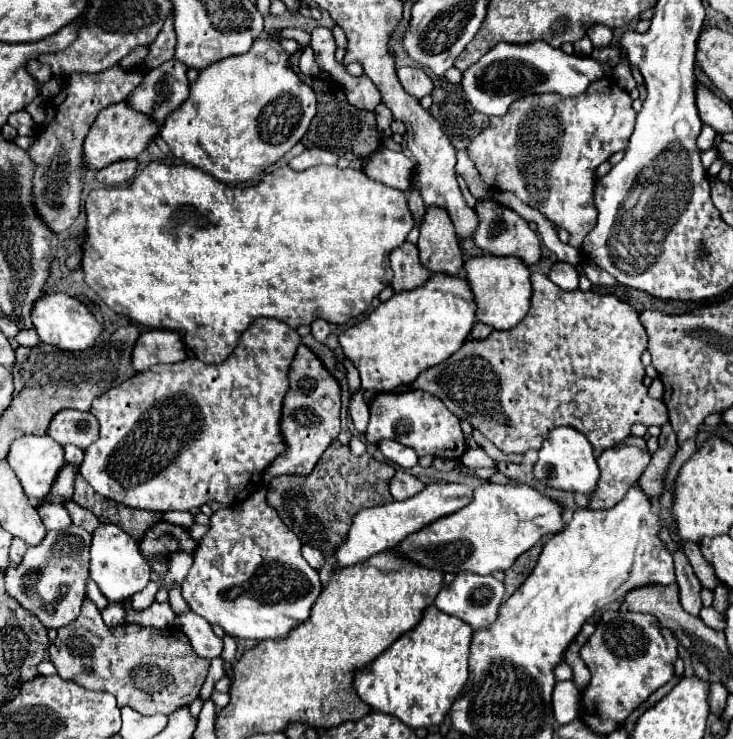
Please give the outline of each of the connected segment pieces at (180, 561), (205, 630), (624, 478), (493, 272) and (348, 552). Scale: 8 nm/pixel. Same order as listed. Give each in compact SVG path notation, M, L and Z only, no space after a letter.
M175 553L169 561L169 571L163 577L163 587L171 589L173 585L181 585L187 577L191 563L193 563L193 557L189 553Z
M189 611L185 615L177 615L177 627L189 637L191 647L199 657L213 659L221 655L223 641L213 633L211 625L197 613Z
M629 435L625 441L621 441L619 445L611 447L611 449L605 449L599 457L597 457L597 463L601 467L601 479L599 479L599 485L597 485L597 491L591 495L591 501L589 501L589 509L611 509L615 507L623 497L625 493L639 481L641 473L645 471L645 467L649 465L649 451L647 451L647 445L645 445L645 439L643 437L633 437Z
M481 255L481 257L467 257L465 259L465 279L473 293L473 301L477 305L477 321L491 325L497 331L513 329L529 311L529 297L531 297L531 271L517 261L517 257L495 257L495 255Z
M431 483L421 493L405 499L405 501L393 501L387 505L367 507L353 517L353 525L349 529L347 543L337 549L337 559L341 567L357 565L361 561L367 561L375 553L383 553L393 547L393 543L401 541L401 537L415 533L417 529L423 529L425 525L433 523L433 519L445 517L453 511L459 511L461 507L469 505L473 499L473 489L467 489L467 485L461 483Z

